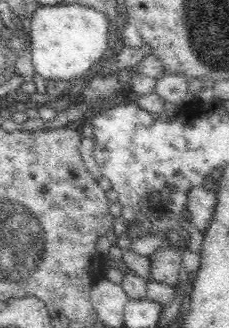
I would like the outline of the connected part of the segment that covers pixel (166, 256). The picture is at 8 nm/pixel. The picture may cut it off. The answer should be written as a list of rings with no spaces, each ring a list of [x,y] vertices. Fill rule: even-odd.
[[[159,247],[149,256],[149,279],[175,286],[179,281],[182,259],[175,247]]]

